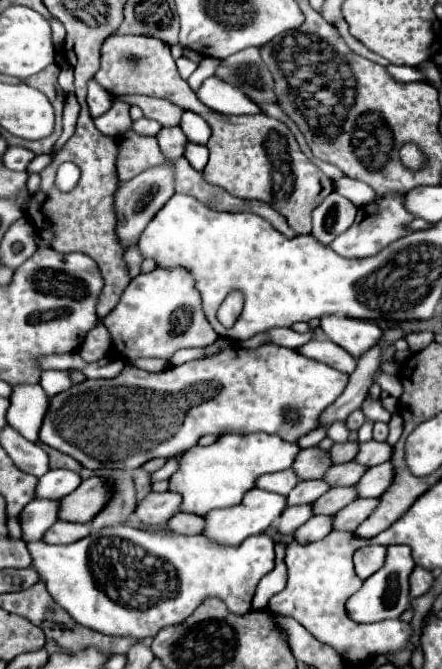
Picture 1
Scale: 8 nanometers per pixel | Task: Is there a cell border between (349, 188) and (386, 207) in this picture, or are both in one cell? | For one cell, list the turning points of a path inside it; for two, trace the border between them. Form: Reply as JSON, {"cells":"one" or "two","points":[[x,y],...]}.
{"cells":"two","points":[[358,207],[366,206],[367,204],[369,204],[369,202],[372,202],[376,198],[376,196]]}

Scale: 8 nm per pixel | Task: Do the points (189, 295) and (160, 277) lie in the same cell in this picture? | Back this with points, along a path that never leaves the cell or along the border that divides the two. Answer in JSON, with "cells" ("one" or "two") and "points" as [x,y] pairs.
{"cells":"one","points":[[171,292]]}

